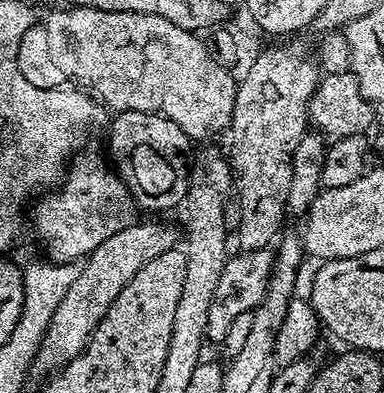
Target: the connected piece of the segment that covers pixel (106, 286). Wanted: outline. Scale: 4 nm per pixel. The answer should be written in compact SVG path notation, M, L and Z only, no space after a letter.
M142 221L109 235L109 239L102 241L93 252L87 254L81 275L70 284L69 291L57 305L48 323L43 341L36 351L33 364L36 370L39 368L46 375L54 374L82 353L84 346L91 341L96 326L119 292L133 279L133 275L137 275L137 271L141 271L149 259L157 259L157 255L165 255L165 251L180 244L181 233L174 224L171 226L163 221Z

